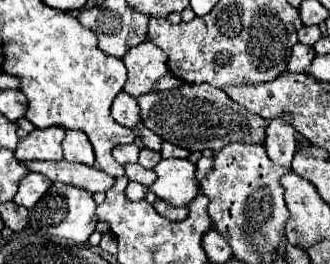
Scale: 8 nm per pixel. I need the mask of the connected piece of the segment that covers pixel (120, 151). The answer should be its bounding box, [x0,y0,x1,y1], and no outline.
[112,144,138,164]

